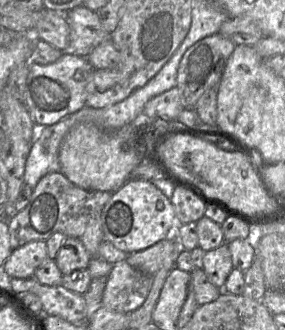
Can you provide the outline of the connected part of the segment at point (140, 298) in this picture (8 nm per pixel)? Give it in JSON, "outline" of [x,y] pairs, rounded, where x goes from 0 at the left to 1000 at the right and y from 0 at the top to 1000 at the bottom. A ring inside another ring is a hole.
{"outline":[[[446,788],[421,791],[375,839],[358,927],[460,952],[505,921],[530,861],[533,836],[463,809]]]}

